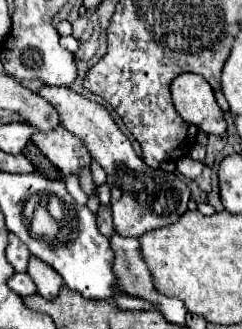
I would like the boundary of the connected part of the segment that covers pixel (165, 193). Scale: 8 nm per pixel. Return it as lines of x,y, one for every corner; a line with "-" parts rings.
43,87
39,95
43,95
53,107
57,107
61,125
75,137
79,137
83,145
87,145
91,157
105,169
107,183
111,187
113,223
119,235
139,237
147,231
175,223
187,211
191,199
187,183
175,173
165,173
161,169
147,167
137,157
129,139
119,131
119,127
103,105
85,99
67,87

